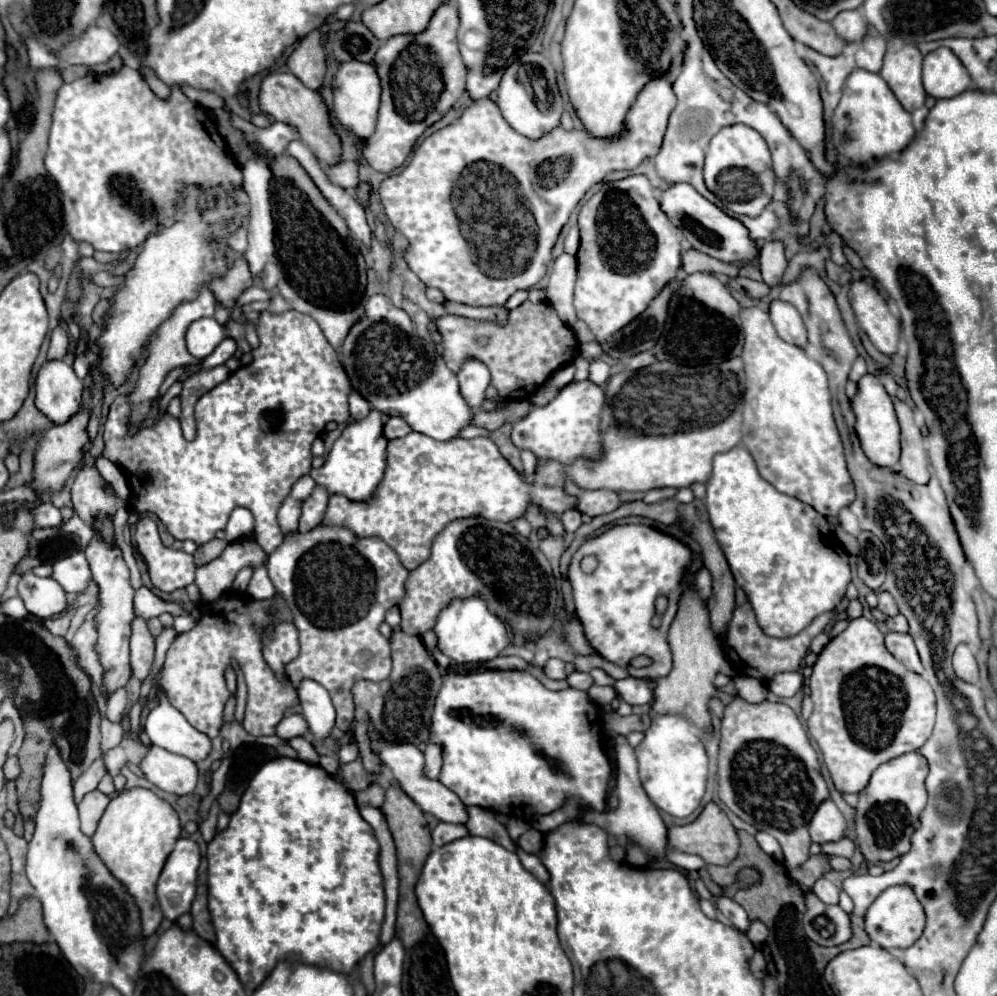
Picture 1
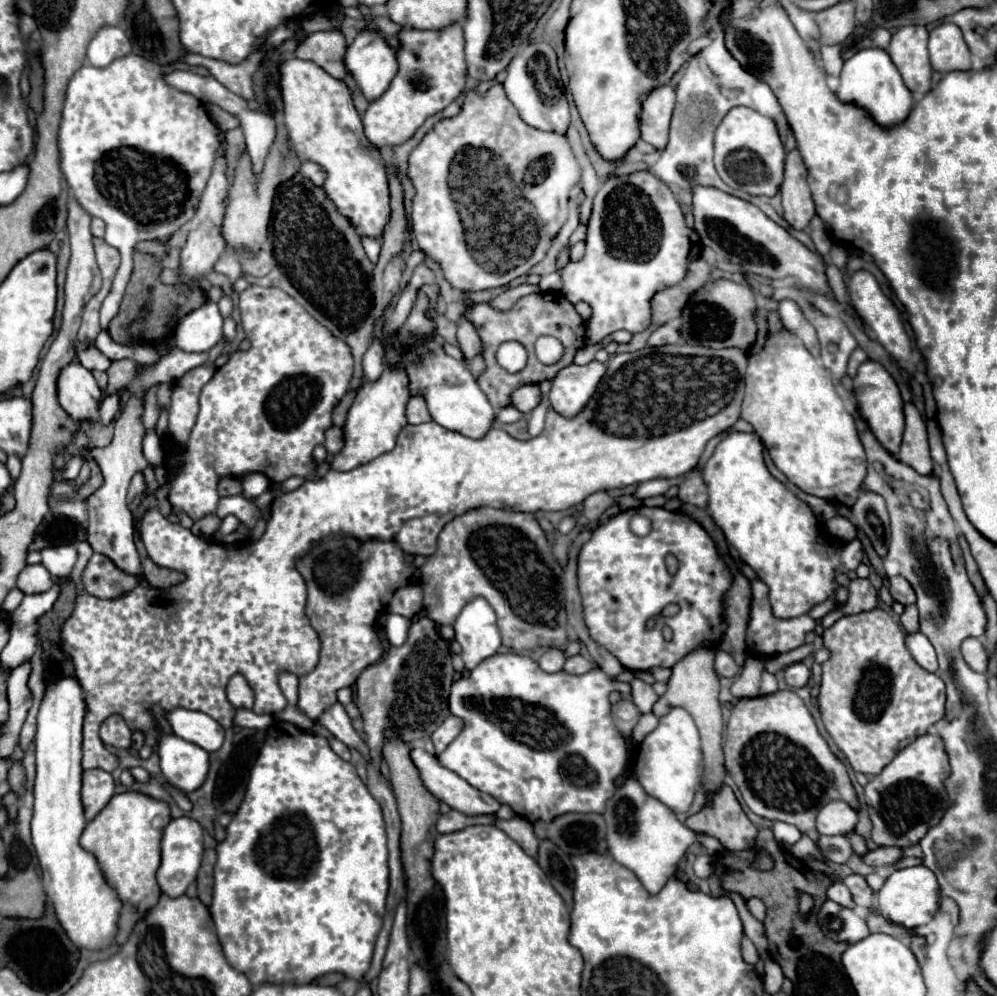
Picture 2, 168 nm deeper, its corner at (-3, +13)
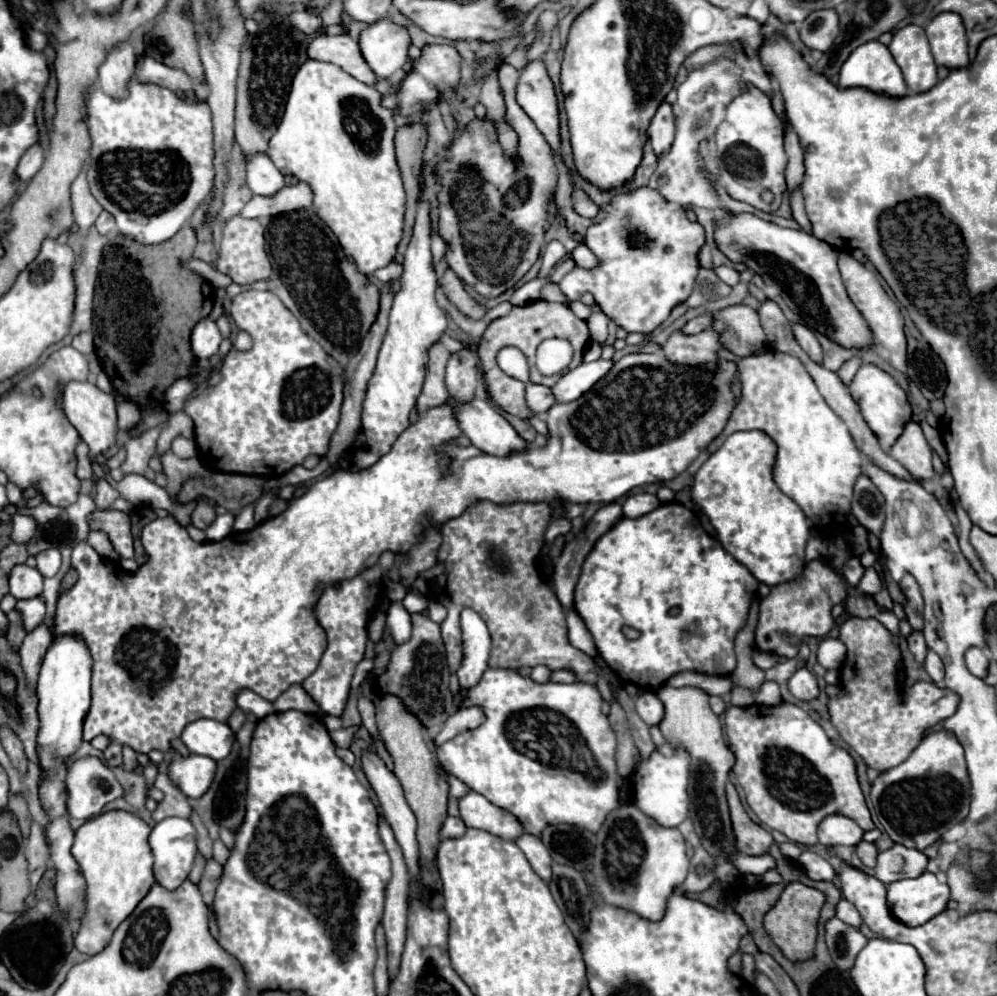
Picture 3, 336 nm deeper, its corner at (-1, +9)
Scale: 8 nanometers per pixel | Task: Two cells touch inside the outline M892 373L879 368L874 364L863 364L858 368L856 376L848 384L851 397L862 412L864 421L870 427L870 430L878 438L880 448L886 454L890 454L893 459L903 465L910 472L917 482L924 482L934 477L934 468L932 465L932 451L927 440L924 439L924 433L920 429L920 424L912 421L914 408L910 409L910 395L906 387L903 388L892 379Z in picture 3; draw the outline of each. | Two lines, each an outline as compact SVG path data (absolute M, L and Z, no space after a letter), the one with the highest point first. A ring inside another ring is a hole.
M863 364L858 368L856 376L847 386L851 397L854 398L862 412L864 421L876 435L880 448L886 454L890 454L892 446L904 432L904 427L907 421L911 420L915 410L914 408L910 409L908 399L911 401L911 397L908 395L906 387L903 385L904 389L902 389L890 376L893 376L892 373L879 368L877 365Z
M908 420L904 432L892 446L890 455L903 465L917 482L924 482L934 477L932 451L924 433L916 421Z

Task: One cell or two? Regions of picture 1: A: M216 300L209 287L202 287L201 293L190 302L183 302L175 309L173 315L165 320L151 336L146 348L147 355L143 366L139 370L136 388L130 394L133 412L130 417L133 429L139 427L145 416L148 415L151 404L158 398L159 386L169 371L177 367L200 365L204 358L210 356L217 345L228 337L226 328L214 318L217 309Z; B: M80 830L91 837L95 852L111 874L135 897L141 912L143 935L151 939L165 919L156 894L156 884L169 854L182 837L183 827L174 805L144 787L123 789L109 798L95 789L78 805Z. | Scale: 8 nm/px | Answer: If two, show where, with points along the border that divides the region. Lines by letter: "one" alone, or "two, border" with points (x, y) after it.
A: two, border (213, 317), (195, 319), (185, 333), (188, 351), (201, 360)
B: two, border (110, 798), (100, 818), (91, 837)

